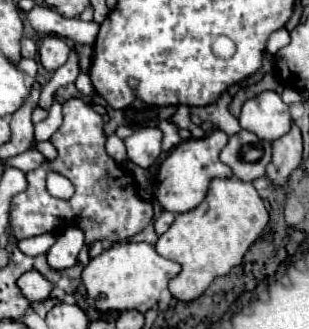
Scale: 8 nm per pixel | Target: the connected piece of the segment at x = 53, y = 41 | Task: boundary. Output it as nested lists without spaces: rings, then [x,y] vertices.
[[[54,35],[46,37],[38,49],[40,63],[46,71],[56,71],[58,67],[62,67],[68,61],[68,55],[70,55],[70,45]]]

